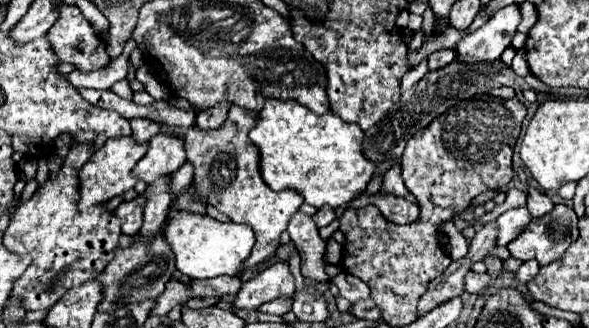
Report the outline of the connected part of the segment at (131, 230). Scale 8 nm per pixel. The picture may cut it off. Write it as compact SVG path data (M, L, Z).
M138 196L138 198L130 200L130 202L122 202L122 204L114 210L114 214L124 220L124 226L122 226L122 232L124 232L124 234L136 236L136 234L140 232L144 204L146 204L146 198L144 198L144 196Z

